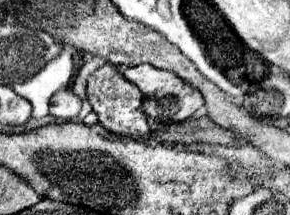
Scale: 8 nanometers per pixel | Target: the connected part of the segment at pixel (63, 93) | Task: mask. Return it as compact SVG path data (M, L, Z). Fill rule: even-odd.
M63 86L57 94L51 96L51 116L57 120L75 118L81 110L81 98L73 92L73 88Z

